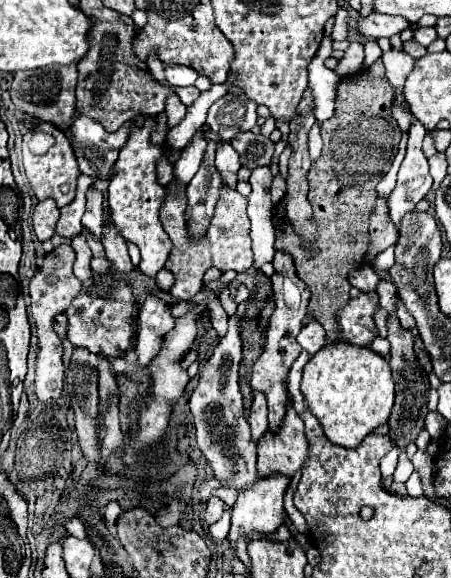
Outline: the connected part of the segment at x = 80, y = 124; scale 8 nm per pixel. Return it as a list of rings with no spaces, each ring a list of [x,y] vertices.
[[[77,113],[71,131],[77,139],[73,149],[79,161],[79,169],[91,177],[107,177],[115,157],[119,155],[119,149],[131,131],[131,125],[125,123],[119,127],[119,131],[109,133],[95,119]]]

